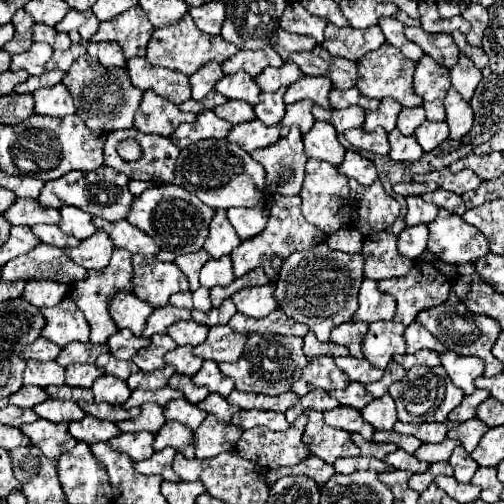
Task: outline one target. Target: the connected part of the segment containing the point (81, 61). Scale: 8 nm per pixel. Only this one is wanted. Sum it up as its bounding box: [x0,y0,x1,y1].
[62,55,144,133]

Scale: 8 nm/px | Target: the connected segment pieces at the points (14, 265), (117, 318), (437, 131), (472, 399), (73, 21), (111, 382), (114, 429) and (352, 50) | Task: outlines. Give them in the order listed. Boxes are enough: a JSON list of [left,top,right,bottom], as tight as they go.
[[2,245,88,285],[110,293,154,335],[416,121,448,151],[448,389,490,423],[56,9,98,41],[92,375,132,405],[70,415,120,445],[322,23,384,61]]

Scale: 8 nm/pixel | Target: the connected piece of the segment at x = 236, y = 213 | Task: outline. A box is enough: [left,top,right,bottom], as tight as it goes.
[228,201,270,241]

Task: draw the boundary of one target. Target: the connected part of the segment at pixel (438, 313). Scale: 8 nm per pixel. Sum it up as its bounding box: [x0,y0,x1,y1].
[416,293,502,377]

